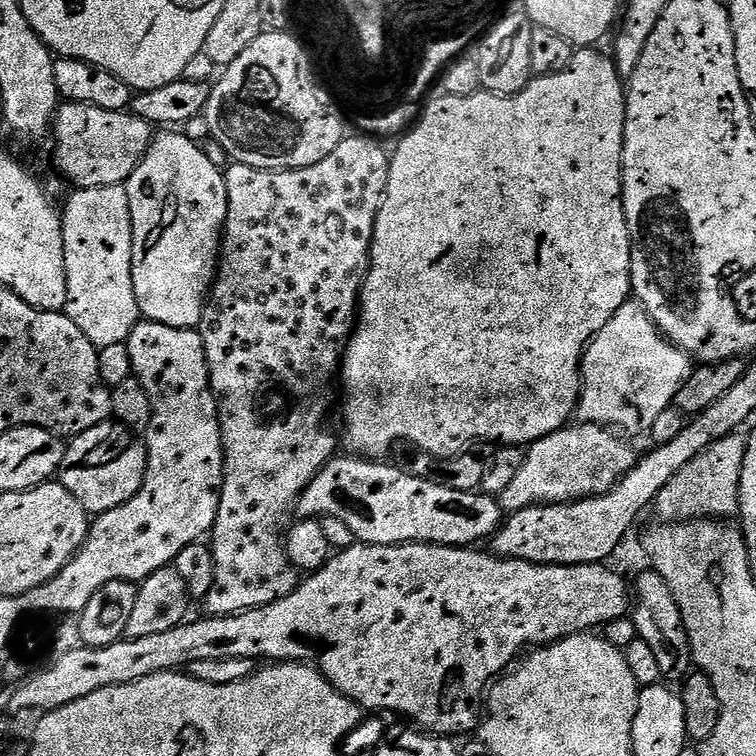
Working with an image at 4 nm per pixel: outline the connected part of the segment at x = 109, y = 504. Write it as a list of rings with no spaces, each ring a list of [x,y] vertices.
[[[109,418],[71,437],[58,473],[58,483],[70,490],[89,514],[109,512],[134,498],[148,469],[148,445],[143,435]]]

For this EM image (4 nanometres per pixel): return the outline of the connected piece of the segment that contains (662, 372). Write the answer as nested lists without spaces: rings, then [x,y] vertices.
[[[629,302],[622,306],[622,310],[618,310],[618,314],[614,314],[614,318],[610,318],[610,322],[606,322],[606,326],[602,326],[602,330],[592,343],[589,344],[588,349],[584,352],[584,361],[580,364],[580,403],[578,405],[579,415],[583,417],[587,423],[590,424],[603,424],[611,426],[616,430],[624,430],[620,428],[642,428],[648,430],[654,426],[654,420],[658,418],[658,414],[662,414],[662,410],[673,407],[678,390],[682,386],[682,382],[686,382],[688,375],[692,373],[694,361],[683,348],[672,343],[663,332],[657,328],[656,324],[648,313],[644,311],[643,306],[639,302]]]

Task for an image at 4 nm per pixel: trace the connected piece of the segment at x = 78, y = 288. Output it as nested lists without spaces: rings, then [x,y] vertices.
[[[124,184],[76,188],[64,208],[66,306],[64,311],[97,349],[127,342],[142,317],[132,277],[132,219]]]

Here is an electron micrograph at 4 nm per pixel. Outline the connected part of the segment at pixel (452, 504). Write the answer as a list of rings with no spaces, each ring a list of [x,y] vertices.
[[[337,455],[306,486],[296,501],[295,511],[304,518],[338,518],[354,530],[357,541],[362,544],[446,544],[449,546],[476,546],[479,540],[487,541],[496,535],[502,523],[502,509],[499,499],[483,491],[463,492],[450,490],[450,486],[438,486],[426,478],[414,478],[392,462],[373,462],[355,455]]]

